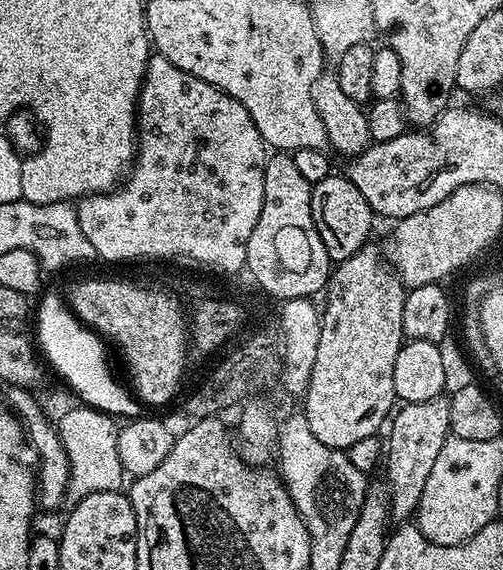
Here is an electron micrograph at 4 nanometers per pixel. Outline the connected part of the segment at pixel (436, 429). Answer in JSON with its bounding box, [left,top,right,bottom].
[383,395,451,523]

